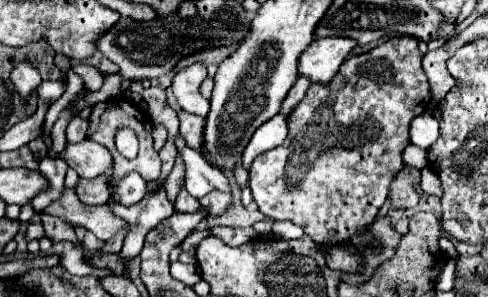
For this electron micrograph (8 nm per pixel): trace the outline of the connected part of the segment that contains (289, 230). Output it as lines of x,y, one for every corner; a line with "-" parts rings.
275,221
272,233
281,236
282,239
298,239
304,235
304,229
290,221

